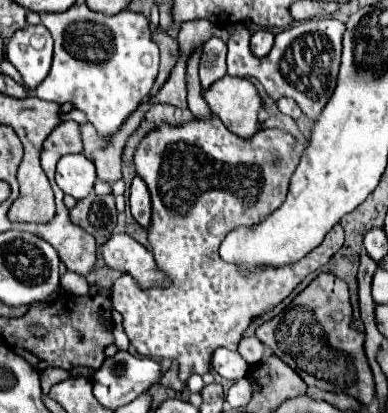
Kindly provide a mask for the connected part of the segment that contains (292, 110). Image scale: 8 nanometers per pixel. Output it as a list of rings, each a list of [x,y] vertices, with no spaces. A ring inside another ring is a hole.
[[[289,97],[279,99],[277,105],[279,105],[279,111],[281,111],[281,113],[285,113],[285,115],[289,115],[289,117],[293,117],[293,119],[299,119],[299,117],[301,117],[301,109],[299,109],[299,105],[297,105],[293,99],[289,99]]]

